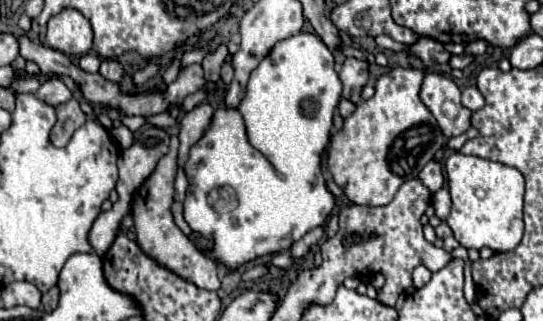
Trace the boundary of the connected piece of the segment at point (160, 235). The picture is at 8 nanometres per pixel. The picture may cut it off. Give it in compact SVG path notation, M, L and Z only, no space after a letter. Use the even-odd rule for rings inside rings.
M178 137L170 139L168 153L158 161L154 173L144 181L144 185L134 193L132 201L132 217L134 217L134 229L136 229L136 241L142 247L142 251L154 261L158 261L162 267L174 271L182 279L194 283L198 289L218 291L220 279L218 279L218 267L216 263L206 257L172 221L172 201L174 201L174 177L178 173Z

